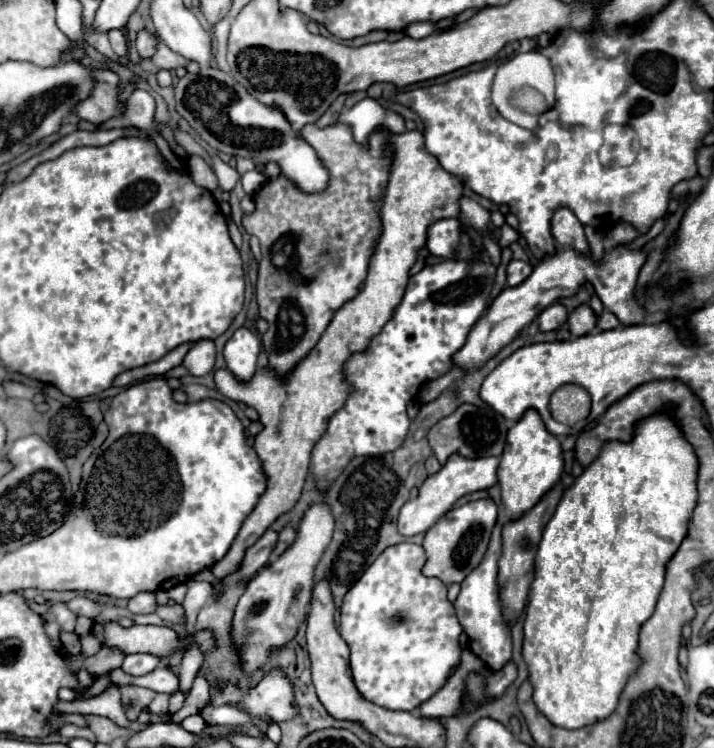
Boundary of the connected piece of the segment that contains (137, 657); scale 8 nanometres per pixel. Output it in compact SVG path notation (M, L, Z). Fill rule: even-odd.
M127 654L123 660L123 672L131 676L143 676L149 674L159 666L159 658L151 654Z

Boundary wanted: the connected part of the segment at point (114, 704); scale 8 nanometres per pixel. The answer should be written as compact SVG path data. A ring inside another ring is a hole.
M109 686L105 692L101 692L99 696L93 698L77 698L73 702L57 702L55 712L77 712L77 714L97 714L97 716L105 716L111 718L115 724L125 726L129 730L143 730L147 724L141 722L129 722L123 714L123 706L121 706L121 692L117 686Z

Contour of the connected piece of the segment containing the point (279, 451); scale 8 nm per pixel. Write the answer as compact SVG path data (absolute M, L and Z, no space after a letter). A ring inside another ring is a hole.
M411 130L411 132L403 132L403 134L393 134L391 136L391 144L395 146L395 158L393 158L393 166L391 166L391 174L389 174L389 184L385 190L385 198L383 198L383 206L381 206L381 224L383 224L383 232L379 238L379 244L375 248L375 254L371 256L369 262L369 274L365 280L363 290L349 300L331 320L331 324L327 326L325 334L321 336L321 340L317 342L317 346L309 352L309 356L305 360L299 362L299 366L293 370L293 374L285 380L279 380L269 368L257 372L249 384L241 384L235 380L235 376L229 370L217 370L215 372L215 384L219 388L221 394L225 394L231 400L241 400L247 406L253 406L259 412L259 422L263 424L263 430L255 436L255 452L259 456L263 474L267 476L267 488L263 492L263 496L259 498L257 506L253 508L253 512L247 516L247 520L243 522L233 546L229 548L229 552L225 554L223 560L219 560L211 572L217 578L223 578L231 572L237 570L245 550L255 544L255 540L259 540L259 536L269 528L271 522L275 522L281 514L285 514L289 508L293 508L293 504L297 502L303 482L309 474L309 462L311 462L311 452L313 446L319 442L319 438L323 436L323 432L327 430L327 420L339 410L343 408L347 396L351 394L351 384L347 382L345 376L345 362L355 354L355 352L365 352L367 344L371 344L371 340L383 330L383 324L387 324L387 320L391 320L395 308L399 306L399 300L403 298L407 280L409 280L409 270L417 260L419 250L425 246L427 240L427 226L433 224L435 220L441 218L457 218L460 214L459 200L463 196L463 182L459 180L459 176L449 174L447 170L443 170L443 166L439 164L439 160L427 152L425 148L425 136L419 130Z

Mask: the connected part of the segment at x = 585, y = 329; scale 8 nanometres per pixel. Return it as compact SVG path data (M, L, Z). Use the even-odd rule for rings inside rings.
M587 304L575 308L569 314L569 330L571 330L571 334L575 338L591 334L595 328L597 328L597 316L595 316L595 312Z

